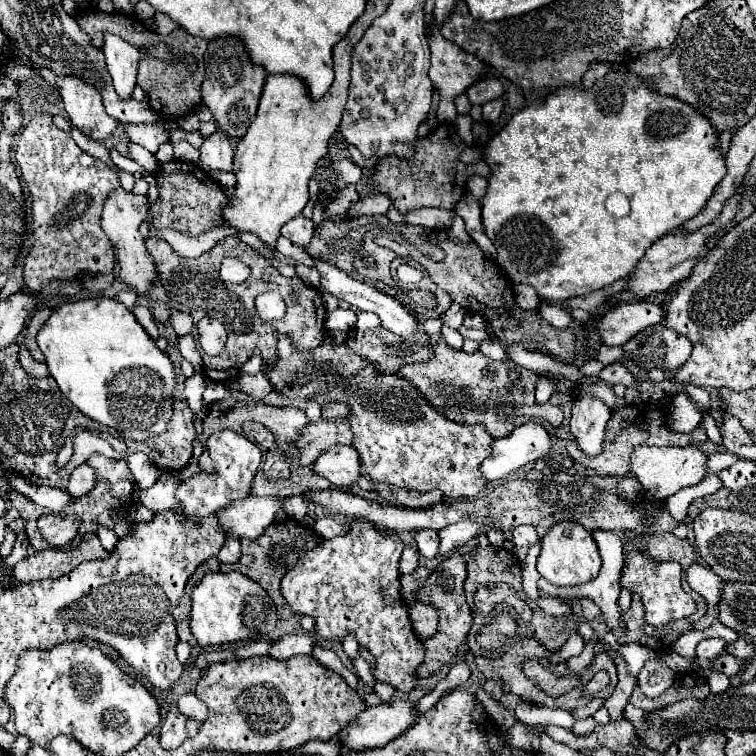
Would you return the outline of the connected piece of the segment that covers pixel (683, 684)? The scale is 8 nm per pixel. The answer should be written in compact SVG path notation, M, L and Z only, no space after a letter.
M680 674L680 676L676 676L674 684L662 696L650 699L636 688L629 701L638 708L644 708L646 712L656 712L678 700L686 700L686 698L704 700L708 694L710 694L710 688L708 688L706 678L702 678L698 674Z

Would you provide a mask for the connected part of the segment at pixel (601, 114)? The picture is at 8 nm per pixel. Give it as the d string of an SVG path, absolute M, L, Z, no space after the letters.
M610 70L604 78L596 80L592 88L580 88L580 86L558 88L544 102L536 102L516 112L512 120L502 128L502 132L490 140L484 152L484 160L492 170L492 178L488 180L488 190L486 196L482 198L482 224L486 236L494 242L498 250L496 260L510 278L514 278L516 282L530 284L538 292L538 296L546 302L562 302L574 296L582 296L600 290L604 286L610 286L620 278L630 276L630 272L638 266L650 244L662 234L676 230L686 220L694 218L706 206L720 180L726 176L726 164L720 152L720 138L712 122L702 114L698 114L698 110L692 108L690 104L672 96L658 94L654 86L650 90L648 82L630 70Z

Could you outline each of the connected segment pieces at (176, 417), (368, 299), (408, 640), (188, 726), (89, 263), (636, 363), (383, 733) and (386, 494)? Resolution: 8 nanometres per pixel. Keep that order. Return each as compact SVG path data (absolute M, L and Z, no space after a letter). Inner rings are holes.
M176 396L174 414L167 431L142 442L124 439L127 446L126 455L144 452L150 454L150 460L158 468L168 468L168 470L184 468L193 455L193 441L196 437L193 417L194 414L186 398Z
M314 258L314 268L320 270L318 289L322 291L322 293L334 294L336 298L340 298L340 300L344 300L344 302L356 306L358 310L366 310L366 312L378 314L380 320L382 320L382 326L384 326L386 330L394 332L394 334L400 336L400 338L410 340L412 336L416 336L416 332L420 332L420 330L418 330L418 324L416 324L416 318L410 316L410 314L402 308L402 304L400 304L396 298L392 298L392 296L388 296L388 294L382 294L380 290L376 290L376 288L372 288L372 286L368 286L368 284L364 284L364 282L358 282L358 280L350 278L346 272L342 272L342 270L338 270L338 268L334 268L334 266L330 266L328 262L324 262L324 260L320 260L320 258Z
M354 520L350 522L350 530L342 536L336 536L332 540L324 540L316 550L310 554L304 554L296 566L282 578L282 594L290 606L302 606L300 614L308 614L316 620L316 636L304 634L304 636L282 636L274 642L270 648L270 656L276 660L286 660L290 656L298 654L310 654L318 638L326 640L342 640L346 632L354 632L358 636L358 642L366 646L372 656L376 658L374 676L382 682L392 684L396 690L408 692L416 686L414 672L424 660L424 646L414 634L410 620L408 620L408 608L400 598L400 570L398 560L402 554L402 540L396 532L380 532L376 526L372 526L366 520Z
M170 704L166 712L166 720L162 722L162 730L160 730L160 745L164 750L177 749L186 738L192 738L198 734L200 724L202 722L182 714L176 704Z
M50 114L34 116L26 124L18 136L14 158L32 194L34 216L34 246L30 258L24 260L24 286L30 292L40 292L46 280L72 280L84 272L112 272L116 264L114 246L100 228L100 214L106 194L120 184L116 172L80 150L68 132L52 124Z
M656 324L640 330L636 336L632 336L622 350L626 352L628 360L624 360L624 366L638 378L648 378L648 372L652 368L670 372L678 370L692 352L692 344L688 338L680 336L678 332Z
M396 700L392 704L378 704L366 708L352 722L348 722L336 736L342 750L374 750L386 746L402 730L416 722L416 710L412 702Z
M374 484L376 492L390 504L394 506L404 506L404 508L426 508L442 502L444 494L440 490L430 490L430 492L418 492L418 490L406 490L406 488L396 488L396 486L386 486L386 484Z

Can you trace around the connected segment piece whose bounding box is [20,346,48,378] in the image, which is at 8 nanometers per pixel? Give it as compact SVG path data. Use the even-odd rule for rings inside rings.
M26 346L20 348L20 364L26 370L26 374L30 374L30 378L44 378L44 376L48 376L46 362L36 362L32 358L32 354L26 350Z

